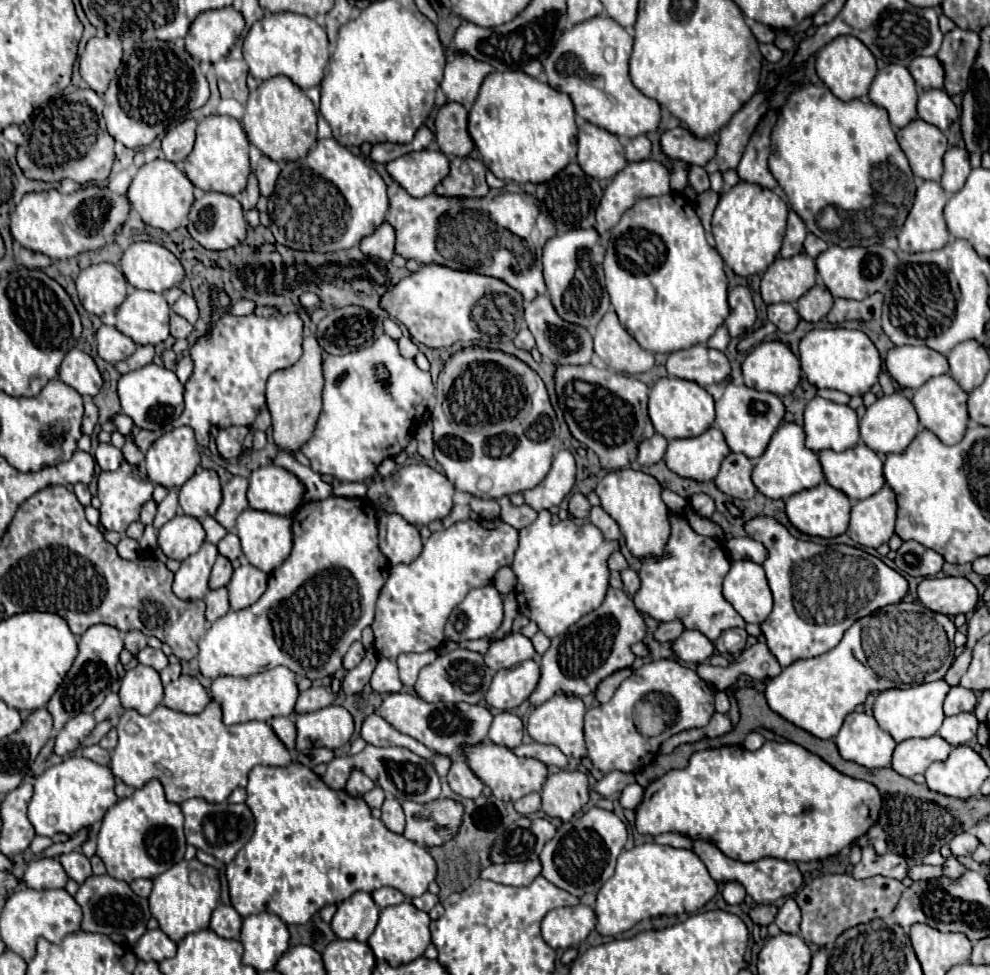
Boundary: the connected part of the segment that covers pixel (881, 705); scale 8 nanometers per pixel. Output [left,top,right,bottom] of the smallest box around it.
[872,680,950,742]

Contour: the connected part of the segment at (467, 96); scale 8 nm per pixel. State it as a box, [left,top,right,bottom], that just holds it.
[440,46,494,110]

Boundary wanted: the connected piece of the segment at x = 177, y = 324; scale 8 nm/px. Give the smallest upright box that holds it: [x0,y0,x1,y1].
[170,314,192,338]

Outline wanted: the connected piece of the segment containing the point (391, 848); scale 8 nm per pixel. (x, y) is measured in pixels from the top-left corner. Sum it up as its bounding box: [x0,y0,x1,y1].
[226,760,436,924]

